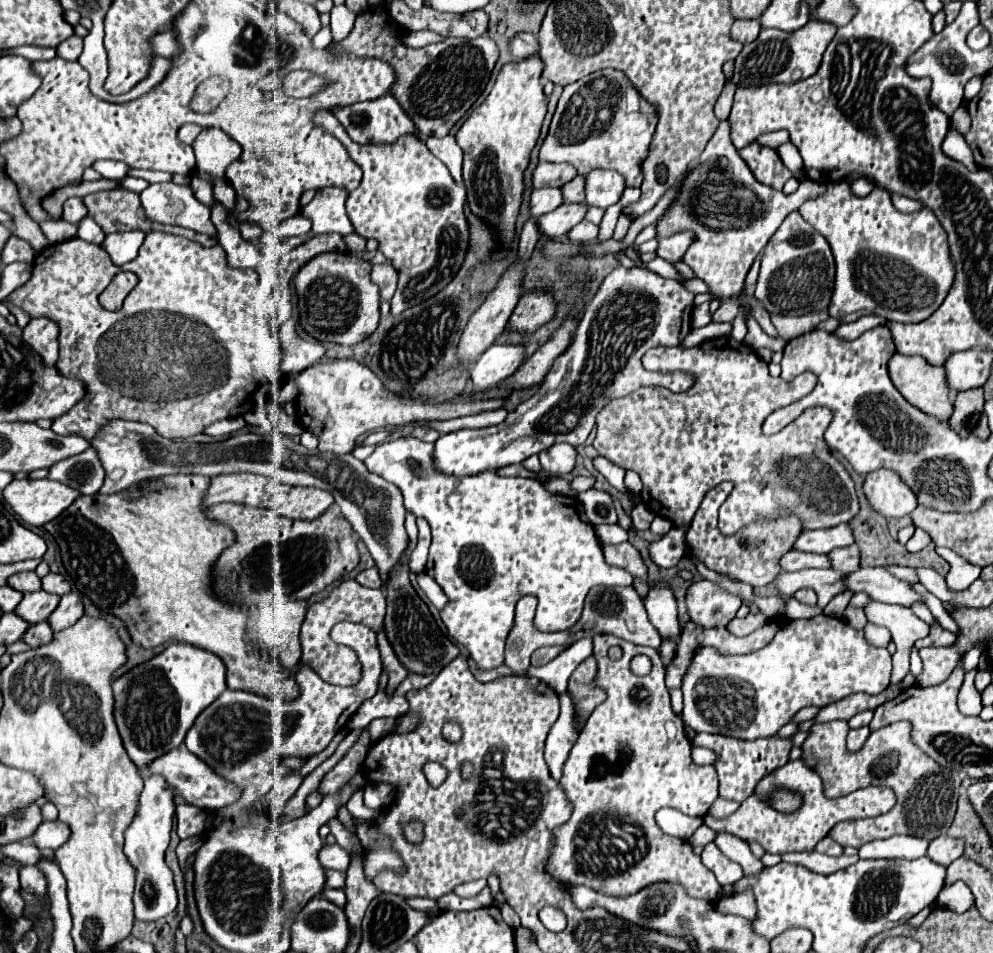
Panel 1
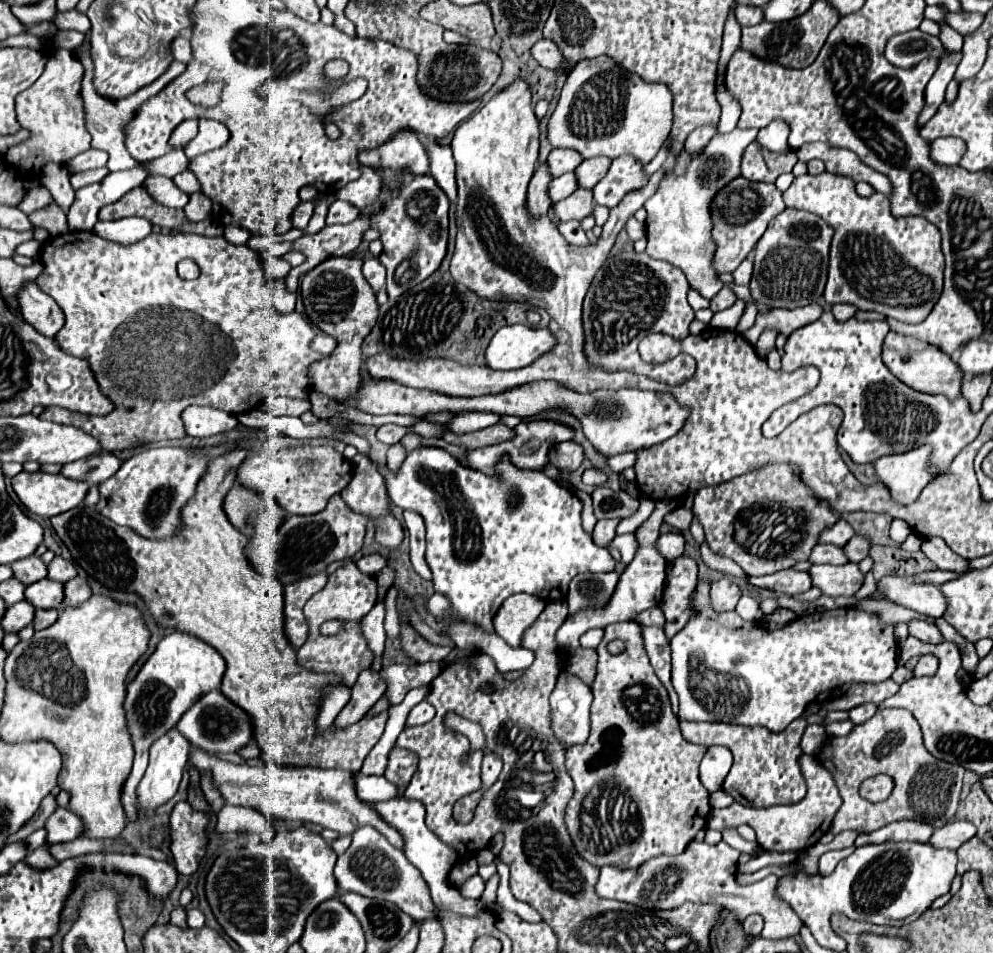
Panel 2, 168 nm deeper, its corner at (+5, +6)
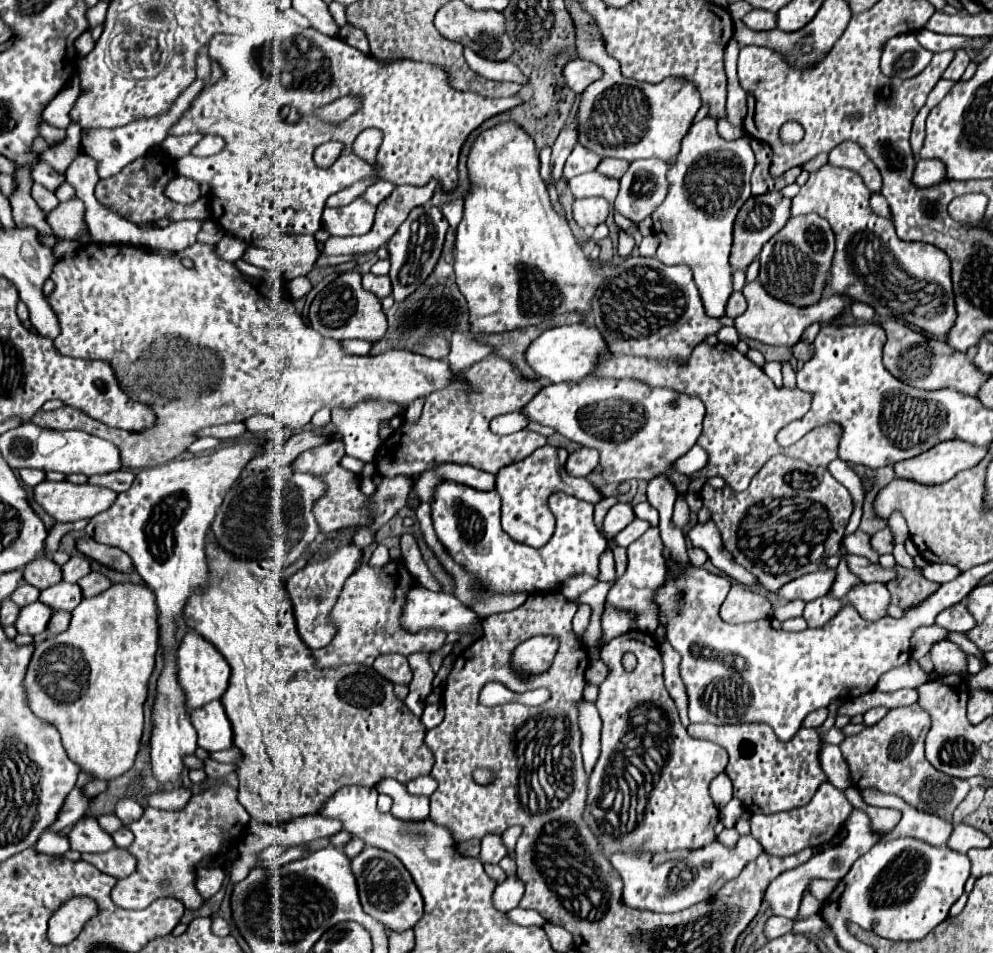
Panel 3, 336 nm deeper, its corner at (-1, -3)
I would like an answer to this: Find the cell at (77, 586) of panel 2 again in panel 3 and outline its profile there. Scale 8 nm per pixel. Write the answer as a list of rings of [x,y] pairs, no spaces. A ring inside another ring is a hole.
[[[91,571],[89,575],[85,575],[85,577],[79,581],[79,587],[81,587],[83,597],[95,597],[95,595],[99,595],[101,591],[105,591],[109,585],[111,585],[109,579],[103,577],[103,575],[99,575],[99,573],[95,573],[95,571]]]

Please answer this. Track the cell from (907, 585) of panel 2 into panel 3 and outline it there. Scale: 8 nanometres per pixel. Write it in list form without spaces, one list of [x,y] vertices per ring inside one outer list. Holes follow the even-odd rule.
[[[957,603],[953,607],[947,607],[945,611],[941,611],[935,619],[935,625],[947,629],[947,631],[969,631],[971,627],[975,627],[975,619],[969,615],[967,607],[963,603]]]

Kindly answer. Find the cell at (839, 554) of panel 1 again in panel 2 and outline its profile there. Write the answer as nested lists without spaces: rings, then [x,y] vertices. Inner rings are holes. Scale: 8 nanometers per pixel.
[[[855,534],[855,536],[847,542],[847,546],[845,546],[843,550],[845,550],[845,554],[847,554],[847,558],[849,558],[851,562],[859,564],[859,562],[867,556],[869,548],[871,548],[871,540],[869,540],[869,536]]]

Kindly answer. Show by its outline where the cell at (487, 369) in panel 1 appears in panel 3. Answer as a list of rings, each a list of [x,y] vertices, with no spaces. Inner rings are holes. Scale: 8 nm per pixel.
[[[563,325],[543,331],[525,351],[527,365],[547,381],[581,381],[587,373],[595,369],[599,353],[605,349],[601,333],[593,325]]]

